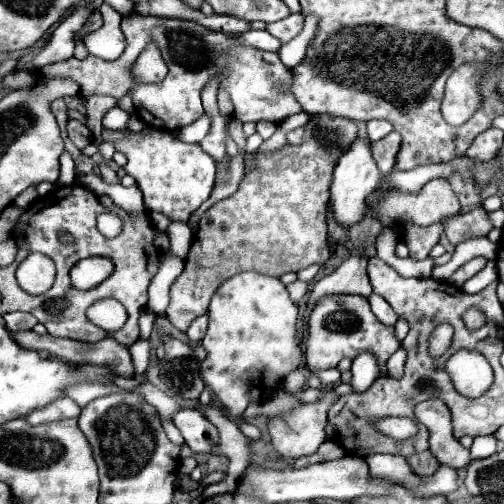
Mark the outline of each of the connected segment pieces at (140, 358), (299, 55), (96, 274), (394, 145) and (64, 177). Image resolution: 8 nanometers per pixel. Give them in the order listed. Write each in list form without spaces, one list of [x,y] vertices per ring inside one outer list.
[[[138,340],[129,348],[135,375],[143,375],[147,372],[150,361],[150,344],[146,340]]]
[[[307,16],[300,34],[290,42],[283,44],[278,50],[279,58],[284,65],[292,69],[299,65],[306,53],[307,46],[316,34],[316,16]]]
[[[86,258],[70,270],[70,282],[78,290],[90,290],[108,278],[113,270],[114,265],[106,258]]]
[[[390,132],[386,138],[372,144],[372,156],[384,176],[394,170],[400,144],[402,144],[402,136],[398,132]]]
[[[64,152],[62,160],[60,161],[60,177],[58,184],[61,186],[68,186],[74,183],[74,178],[76,178],[76,172],[74,172],[74,162],[70,158],[68,152]]]

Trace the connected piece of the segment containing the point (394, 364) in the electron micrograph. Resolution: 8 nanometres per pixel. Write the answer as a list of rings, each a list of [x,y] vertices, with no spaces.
[[[400,346],[394,356],[388,360],[388,376],[400,378],[404,374],[404,360],[406,360],[406,350]]]

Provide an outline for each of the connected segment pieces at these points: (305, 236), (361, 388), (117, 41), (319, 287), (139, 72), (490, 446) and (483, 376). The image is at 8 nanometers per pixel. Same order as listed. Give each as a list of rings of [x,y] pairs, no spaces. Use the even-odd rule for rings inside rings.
[[[330,114],[312,116],[312,120],[306,124],[304,140],[306,144],[318,144],[306,148],[304,154],[296,154],[298,148],[286,144],[274,154],[256,156],[256,160],[252,160],[250,168],[246,170],[240,188],[202,214],[200,232],[192,242],[186,268],[170,288],[170,306],[166,316],[176,330],[186,332],[194,318],[206,314],[210,298],[220,288],[220,284],[238,272],[254,270],[278,278],[286,272],[300,272],[310,264],[324,264],[330,258],[326,216],[332,168],[338,156],[348,150],[348,144],[352,144],[352,140],[358,136],[358,128],[352,120],[336,118],[338,116]],[[312,154],[318,154],[320,162],[302,160],[304,156]]]
[[[360,354],[352,362],[352,380],[350,380],[352,392],[356,392],[356,394],[366,392],[372,386],[372,382],[378,378],[378,374],[380,374],[380,370],[376,364],[376,358],[368,356],[368,354]]]
[[[102,4],[100,12],[104,16],[104,26],[97,31],[84,34],[82,41],[90,54],[106,60],[116,60],[122,56],[126,48],[126,40],[120,30],[122,16],[110,4]]]
[[[354,250],[350,252],[350,256],[328,276],[320,278],[308,298],[308,304],[316,304],[316,300],[320,296],[326,294],[362,294],[362,296],[370,296],[372,294],[372,286],[370,286],[370,278],[366,272],[368,266],[368,256]]]
[[[148,44],[146,50],[138,56],[136,64],[132,64],[132,76],[137,82],[159,83],[166,78],[166,74],[168,66],[156,44]]]
[[[478,436],[470,448],[472,458],[488,458],[496,452],[496,438],[494,436]]]
[[[456,352],[446,362],[446,368],[456,390],[464,396],[482,396],[490,388],[492,368],[488,368],[488,362],[480,352]]]

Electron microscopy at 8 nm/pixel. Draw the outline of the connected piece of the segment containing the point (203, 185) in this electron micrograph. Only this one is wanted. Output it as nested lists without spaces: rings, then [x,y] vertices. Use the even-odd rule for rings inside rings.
[[[154,128],[128,134],[114,144],[116,152],[128,158],[128,174],[136,180],[144,194],[144,206],[152,212],[162,212],[170,220],[188,220],[194,208],[208,200],[208,192],[214,188],[216,160],[196,144],[184,144],[174,134]],[[194,204],[194,208],[192,208]]]

